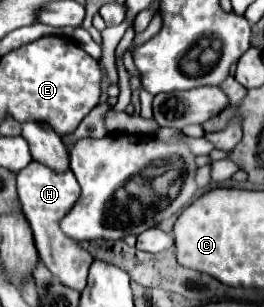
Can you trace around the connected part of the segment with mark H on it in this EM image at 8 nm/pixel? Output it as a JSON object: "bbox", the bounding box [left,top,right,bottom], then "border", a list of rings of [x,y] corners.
{"bbox":[18,161,94,291],"border":[[[32,161],[32,163],[28,163],[28,167],[24,167],[18,173],[18,199],[22,203],[22,211],[32,227],[40,259],[50,269],[50,273],[60,279],[60,283],[82,291],[86,287],[88,269],[94,259],[88,255],[86,249],[78,247],[78,243],[74,239],[66,237],[58,227],[60,219],[76,203],[78,195],[80,195],[80,185],[70,169],[68,171],[52,171],[48,165]]]}

